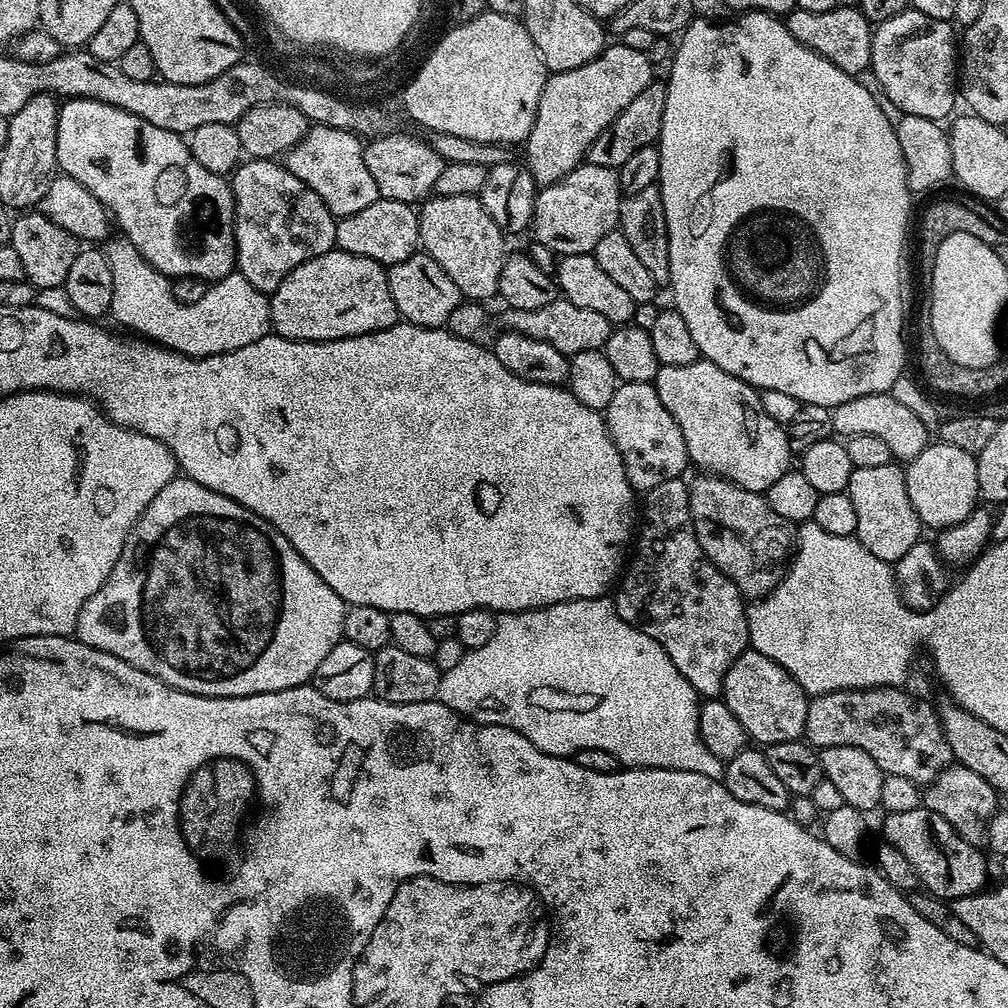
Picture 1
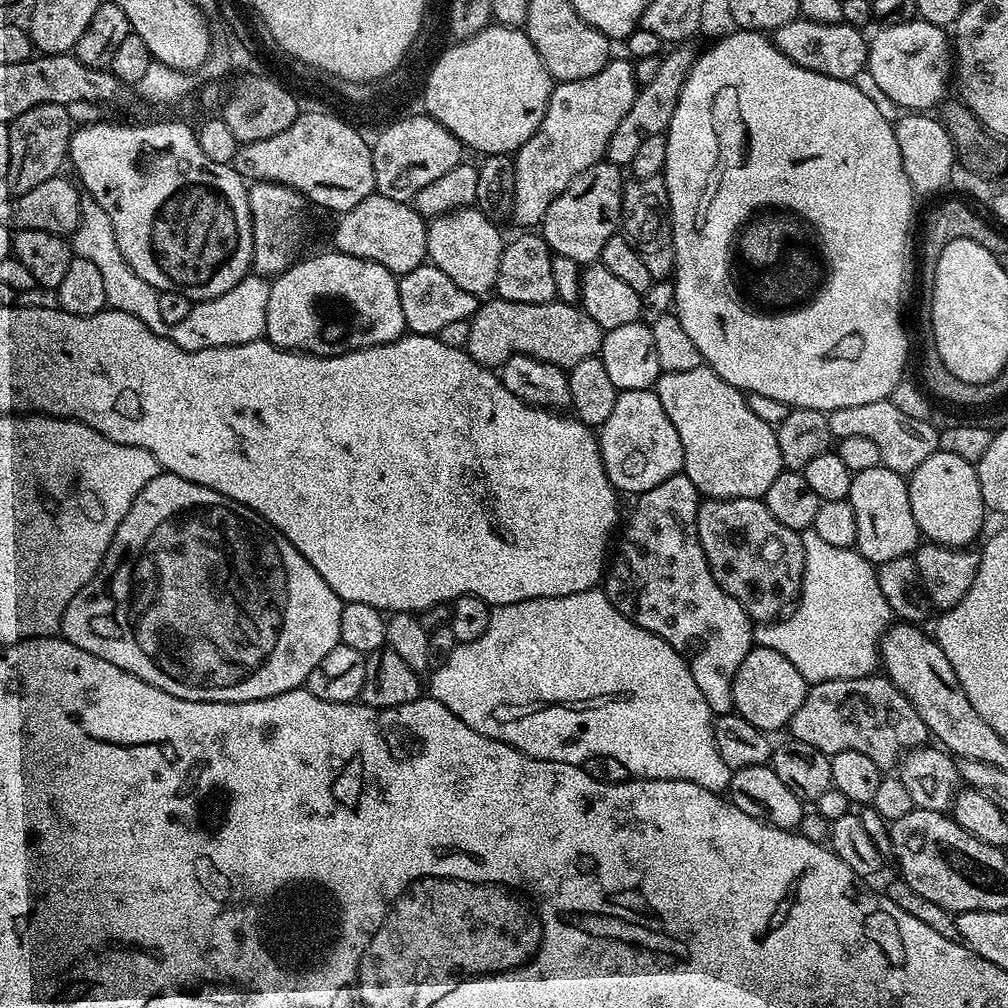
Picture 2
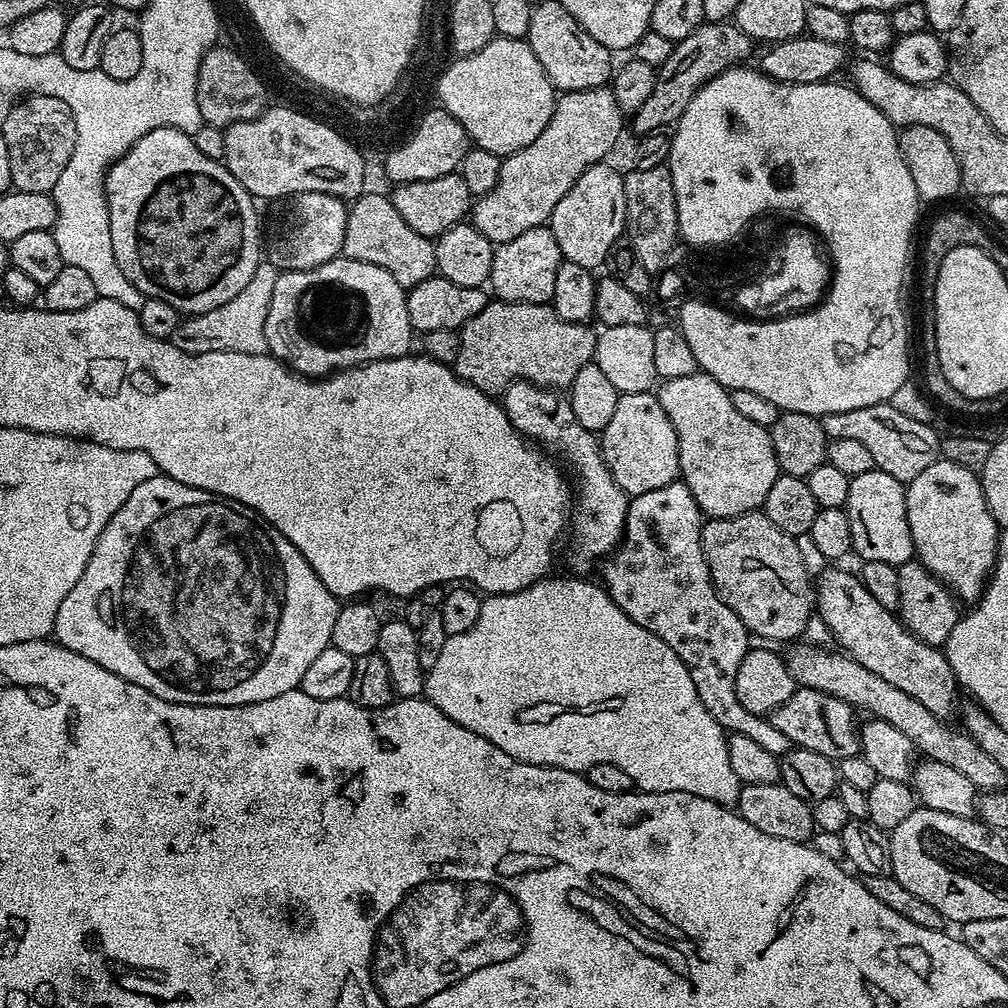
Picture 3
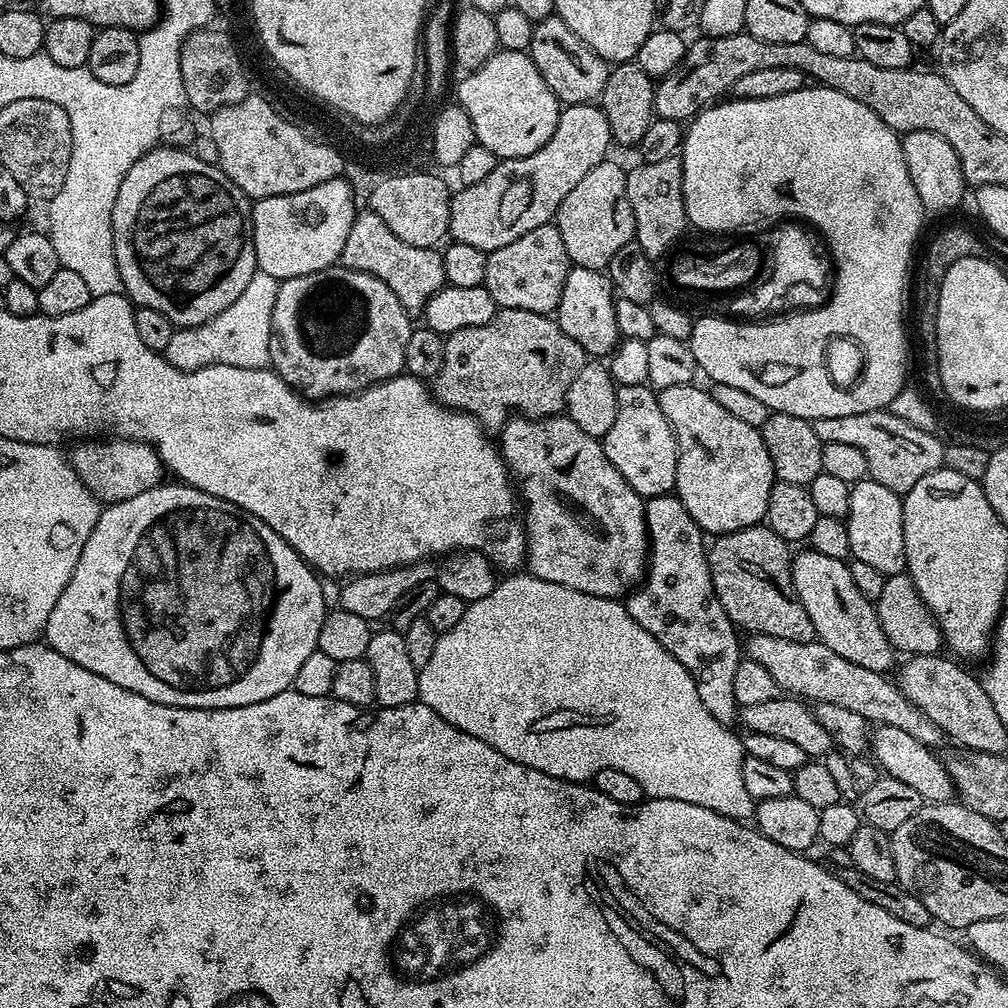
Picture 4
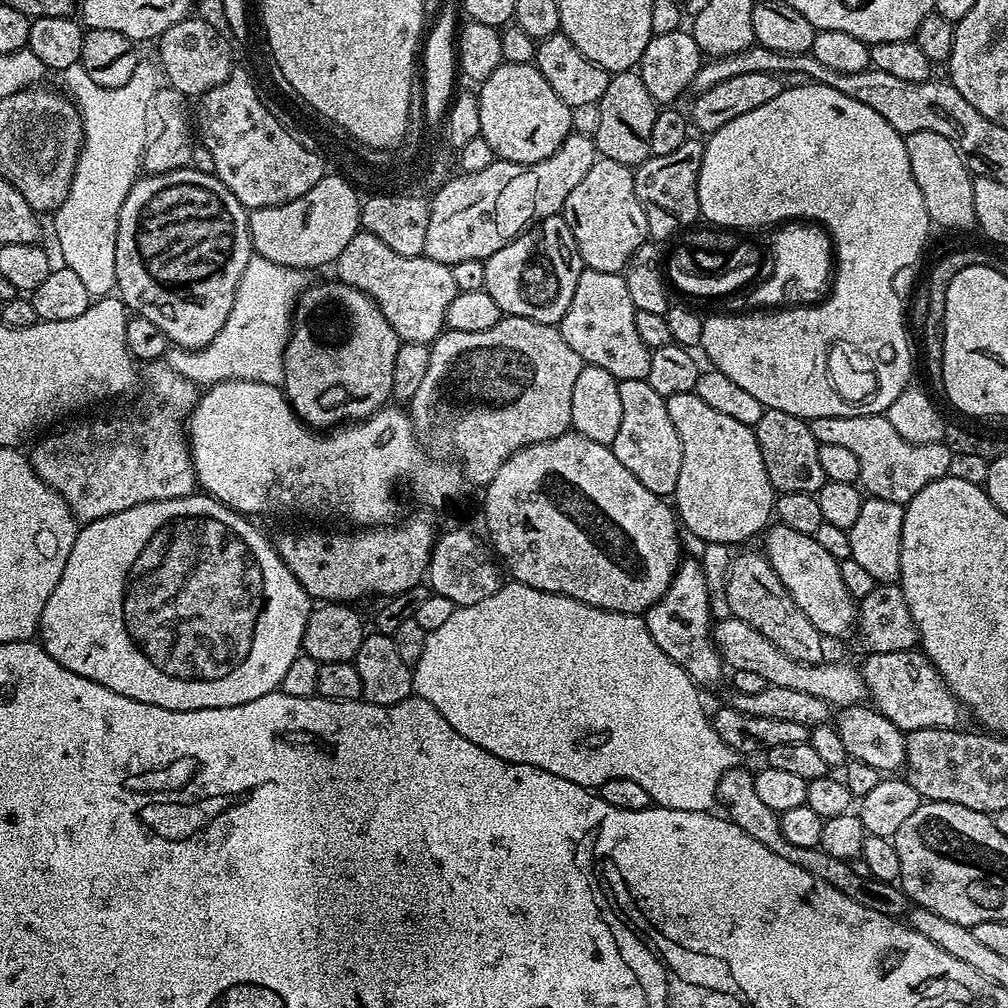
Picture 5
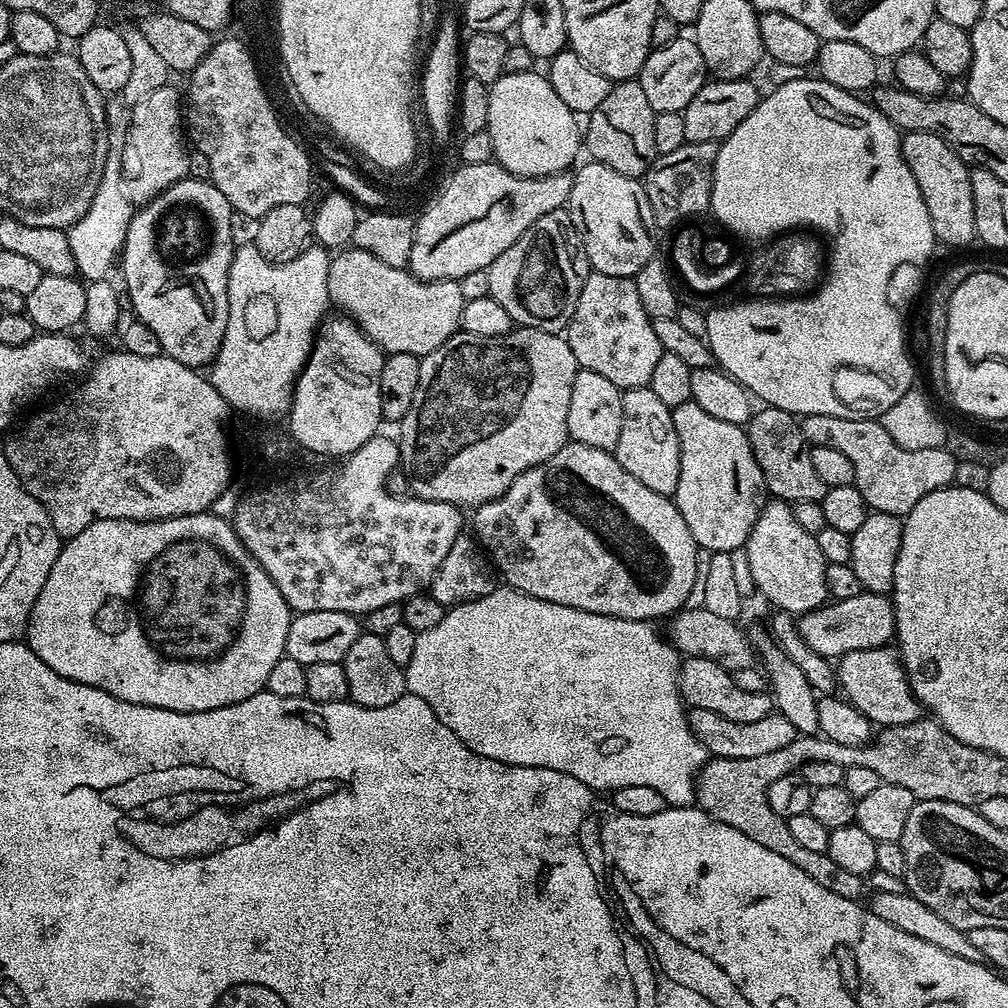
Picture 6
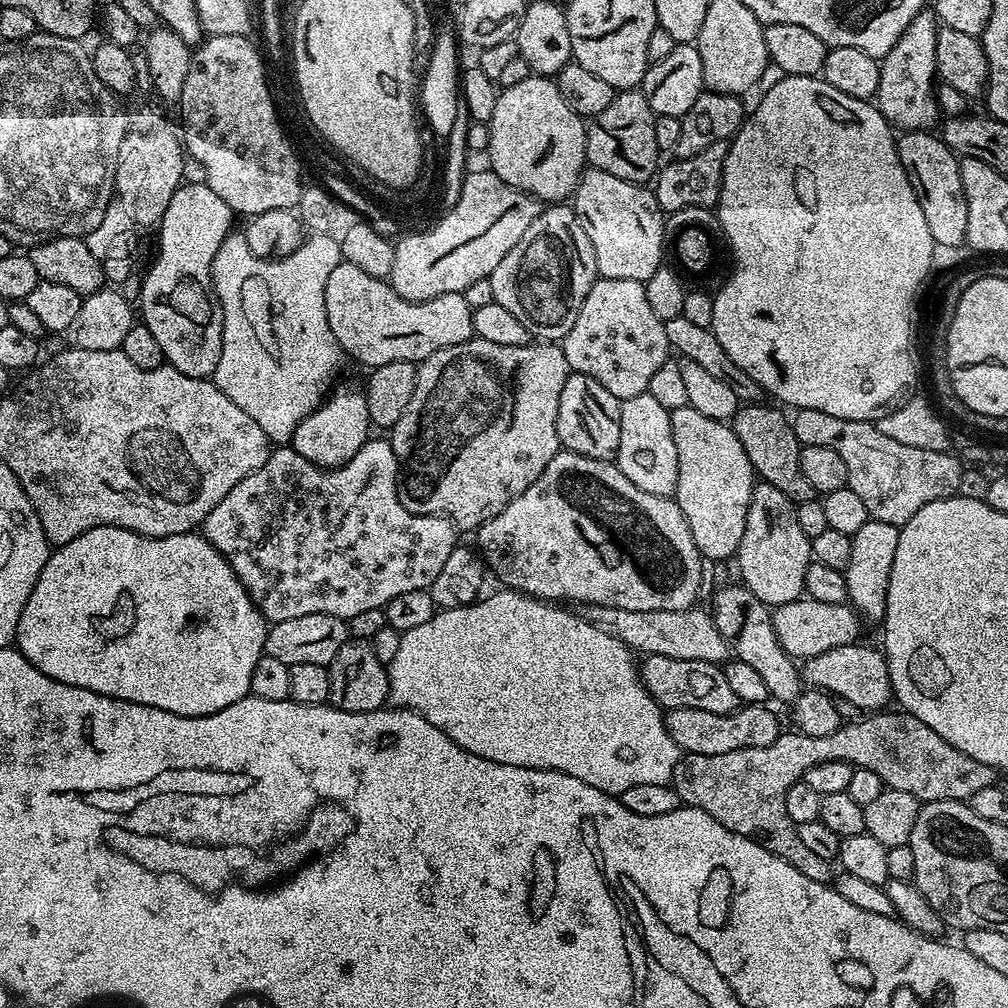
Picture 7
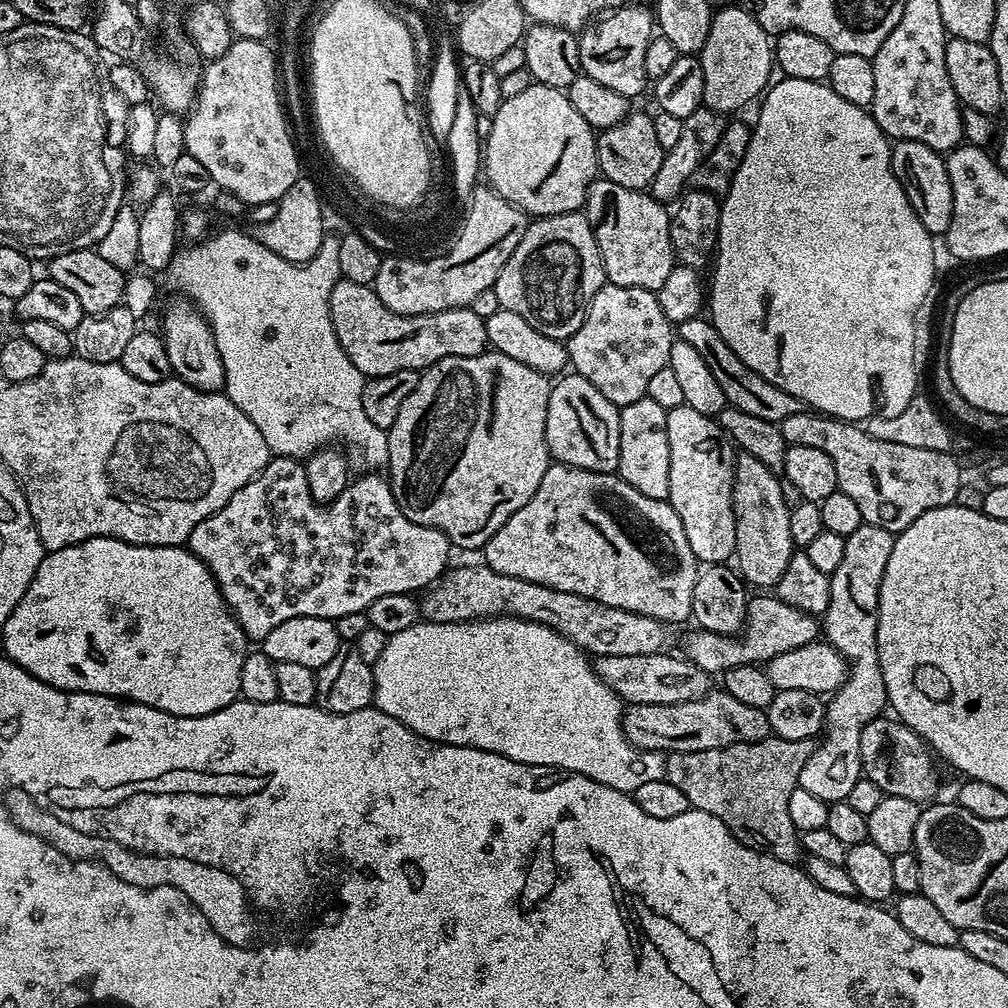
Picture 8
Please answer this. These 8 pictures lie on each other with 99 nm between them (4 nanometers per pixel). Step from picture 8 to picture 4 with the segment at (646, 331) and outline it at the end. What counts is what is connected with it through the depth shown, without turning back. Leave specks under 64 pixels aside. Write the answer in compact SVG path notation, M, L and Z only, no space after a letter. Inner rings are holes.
M569 267L566 286L562 286L562 298L558 298L554 313L556 325L562 334L570 334L570 338L574 338L574 342L578 342L589 357L611 357L622 340L618 322L614 318L617 299L612 281L601 269Z

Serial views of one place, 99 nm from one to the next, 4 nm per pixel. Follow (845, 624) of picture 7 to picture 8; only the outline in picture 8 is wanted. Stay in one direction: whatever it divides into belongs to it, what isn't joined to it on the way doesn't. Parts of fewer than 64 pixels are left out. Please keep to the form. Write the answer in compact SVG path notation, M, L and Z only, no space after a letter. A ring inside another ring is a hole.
M756 594L748 601L744 627L735 636L714 634L701 627L695 631L685 638L683 655L694 666L709 674L722 674L734 666L763 665L786 650L798 650L798 646L806 646L817 640L822 632L822 624L817 617L782 602L775 594Z

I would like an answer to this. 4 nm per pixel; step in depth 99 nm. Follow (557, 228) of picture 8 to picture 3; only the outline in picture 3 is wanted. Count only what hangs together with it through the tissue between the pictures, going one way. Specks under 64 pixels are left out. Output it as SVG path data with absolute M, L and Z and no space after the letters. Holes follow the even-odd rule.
M551 227L522 230L518 238L510 238L510 242L493 247L490 270L491 295L497 300L515 304L551 304L554 298L554 282L561 262L558 238L554 238Z

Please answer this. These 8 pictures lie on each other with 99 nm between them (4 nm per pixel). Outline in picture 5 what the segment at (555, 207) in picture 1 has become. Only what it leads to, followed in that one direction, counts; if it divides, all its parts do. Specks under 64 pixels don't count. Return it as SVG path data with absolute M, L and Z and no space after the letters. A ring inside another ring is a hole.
M598 158L586 178L570 190L562 209L565 222L578 242L585 268L623 273L638 246L649 239L646 210L634 190L634 172L622 162Z

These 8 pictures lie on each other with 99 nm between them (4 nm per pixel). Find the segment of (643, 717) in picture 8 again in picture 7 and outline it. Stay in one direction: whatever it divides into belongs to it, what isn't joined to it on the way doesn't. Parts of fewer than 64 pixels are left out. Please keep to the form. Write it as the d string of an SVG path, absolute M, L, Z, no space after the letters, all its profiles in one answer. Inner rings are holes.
M750 704L741 706L730 714L710 714L710 710L689 708L667 709L664 725L674 742L685 753L730 754L730 750L742 750L754 746L770 746L780 736L782 725L768 706Z

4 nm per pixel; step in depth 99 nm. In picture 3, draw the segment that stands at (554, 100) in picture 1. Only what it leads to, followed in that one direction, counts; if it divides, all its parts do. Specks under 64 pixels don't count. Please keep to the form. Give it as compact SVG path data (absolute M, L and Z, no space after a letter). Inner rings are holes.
M611 87L563 93L557 99L546 130L530 146L501 159L498 182L490 194L473 203L471 223L493 245L518 238L522 230L547 225L554 206L566 198L586 169L607 157L604 155L615 146L623 128L626 128L626 116L620 111Z

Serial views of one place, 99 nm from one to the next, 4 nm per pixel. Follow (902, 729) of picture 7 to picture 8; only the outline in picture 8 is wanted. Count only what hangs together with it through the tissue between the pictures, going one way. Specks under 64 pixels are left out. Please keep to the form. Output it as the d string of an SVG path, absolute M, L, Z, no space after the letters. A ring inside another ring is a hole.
M770 734L764 740L749 744L697 752L669 752L664 757L664 779L674 782L674 786L678 786L682 794L686 794L689 805L695 811L714 814L714 818L725 824L732 836L747 848L765 852L787 864L796 864L799 856L802 856L802 849L794 822L790 822L788 803L790 794L794 794L800 783L802 766L806 766L806 758L810 758L816 746L815 739L787 740Z

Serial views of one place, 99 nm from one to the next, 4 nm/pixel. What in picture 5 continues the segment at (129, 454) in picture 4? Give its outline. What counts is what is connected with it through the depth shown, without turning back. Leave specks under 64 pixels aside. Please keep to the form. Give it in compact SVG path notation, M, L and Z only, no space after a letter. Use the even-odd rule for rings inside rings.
M152 362L147 368L148 381L144 384L144 397L141 398L140 405L130 409L125 416L100 416L85 424L72 424L61 432L52 430L41 435L31 445L32 469L38 478L42 478L42 482L46 482L46 486L53 488L68 503L68 508L77 521L106 518L110 514L130 510L130 506L138 506L142 502L182 498L197 491L192 449L185 428L188 417L198 403L197 389L192 381L178 375L167 362Z

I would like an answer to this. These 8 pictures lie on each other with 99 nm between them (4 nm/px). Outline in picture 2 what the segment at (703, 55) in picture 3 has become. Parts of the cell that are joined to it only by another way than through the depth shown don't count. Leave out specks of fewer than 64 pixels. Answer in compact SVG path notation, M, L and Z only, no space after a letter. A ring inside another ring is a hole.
M684 42L673 47L672 53L661 59L658 74L654 74L654 79L646 82L637 91L634 106L630 106L630 110L626 110L626 118L622 118L622 122L618 122L618 130L614 130L614 134L610 138L606 153L607 163L617 166L631 165L634 150L638 150L638 146L642 146L642 142L646 142L648 136L661 135L667 129L670 118L676 109L676 101L680 98L682 86L688 77L688 71L692 68L698 55L697 49L692 49L692 46L691 43Z

